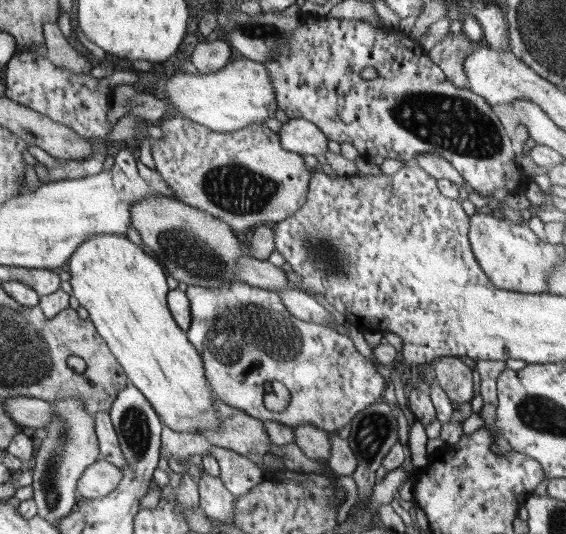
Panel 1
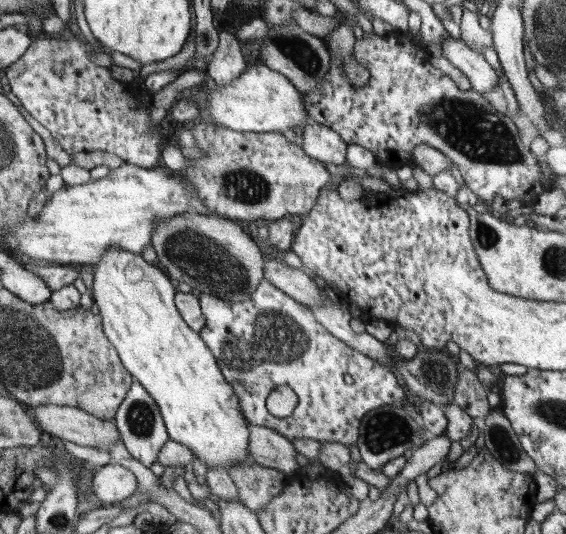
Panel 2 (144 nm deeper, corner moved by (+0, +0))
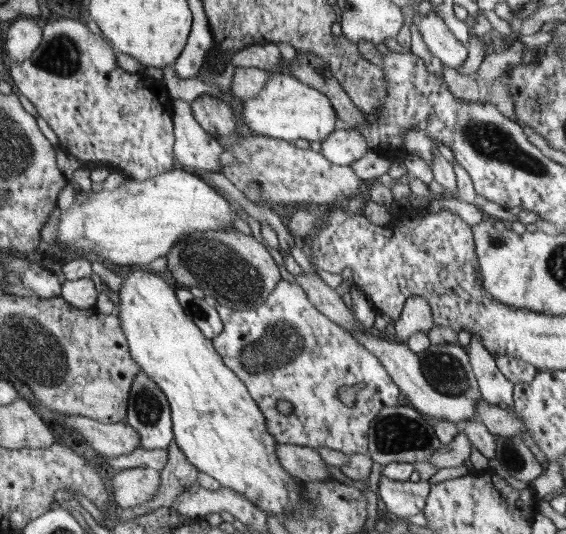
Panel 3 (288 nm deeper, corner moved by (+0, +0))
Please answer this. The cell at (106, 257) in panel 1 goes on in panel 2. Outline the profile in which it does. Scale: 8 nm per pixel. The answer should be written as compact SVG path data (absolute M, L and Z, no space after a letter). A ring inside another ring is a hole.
M107 248L107 252L89 266L93 268L93 288L89 292L93 304L97 304L99 316L103 318L103 334L119 352L119 358L131 372L133 380L141 382L155 398L171 440L187 446L193 458L199 458L205 466L217 466L219 470L227 470L239 462L255 462L249 452L249 422L243 418L237 404L239 396L235 396L235 388L231 388L223 376L215 354L207 350L203 338L199 338L199 332L193 332L191 326L187 326L173 304L175 288L169 278L159 268L143 262L139 254L131 254L123 248Z

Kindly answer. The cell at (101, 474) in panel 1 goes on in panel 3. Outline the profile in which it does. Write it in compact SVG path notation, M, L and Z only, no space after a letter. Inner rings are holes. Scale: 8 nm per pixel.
M123 468L109 480L111 494L115 494L115 504L125 508L135 508L155 498L161 486L161 472L153 468Z

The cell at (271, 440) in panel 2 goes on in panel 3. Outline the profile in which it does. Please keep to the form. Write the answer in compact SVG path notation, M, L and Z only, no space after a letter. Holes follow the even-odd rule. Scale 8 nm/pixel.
M277 442L277 458L281 468L301 482L325 482L329 478L325 470L327 462L313 448Z

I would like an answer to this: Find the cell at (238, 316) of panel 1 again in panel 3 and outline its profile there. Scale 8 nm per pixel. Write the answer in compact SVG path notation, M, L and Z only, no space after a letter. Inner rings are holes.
M285 280L275 286L263 306L255 306L251 310L231 310L227 306L215 304L215 312L223 322L223 332L211 340L215 352L223 358L223 362L245 382L251 398L259 404L263 418L267 420L269 434L279 444L295 444L305 448L329 448L343 454L367 454L367 430L371 422L377 418L379 410L387 406L397 406L397 384L391 380L383 362L359 346L349 332L341 330L333 320L327 320L319 314L313 304L307 302L303 290ZM339 386L361 386L355 392L353 408L347 408L339 402L337 390ZM277 402L287 402L291 406L291 414L283 416L275 410Z

